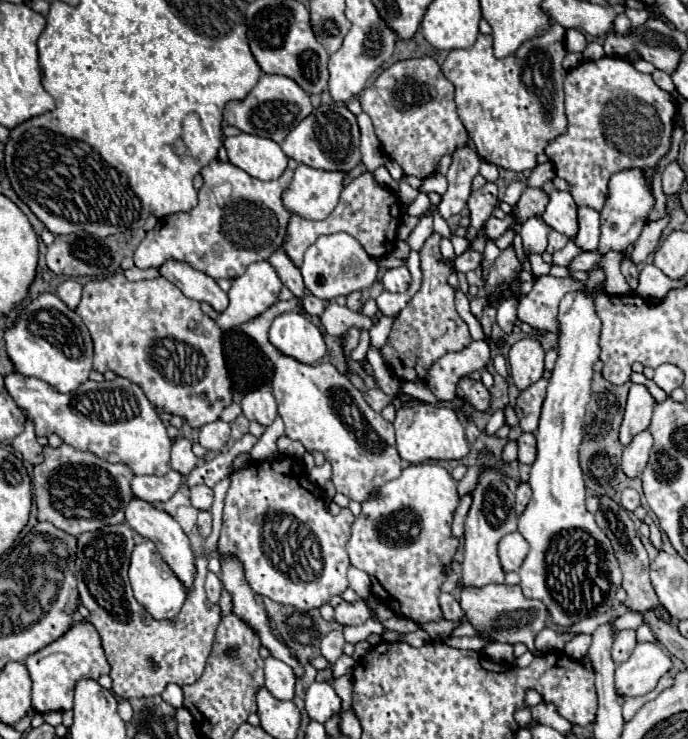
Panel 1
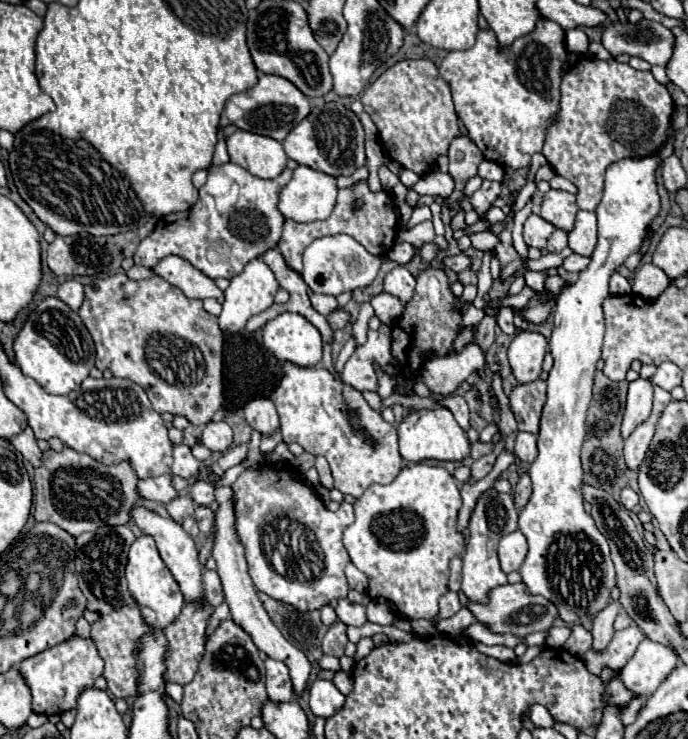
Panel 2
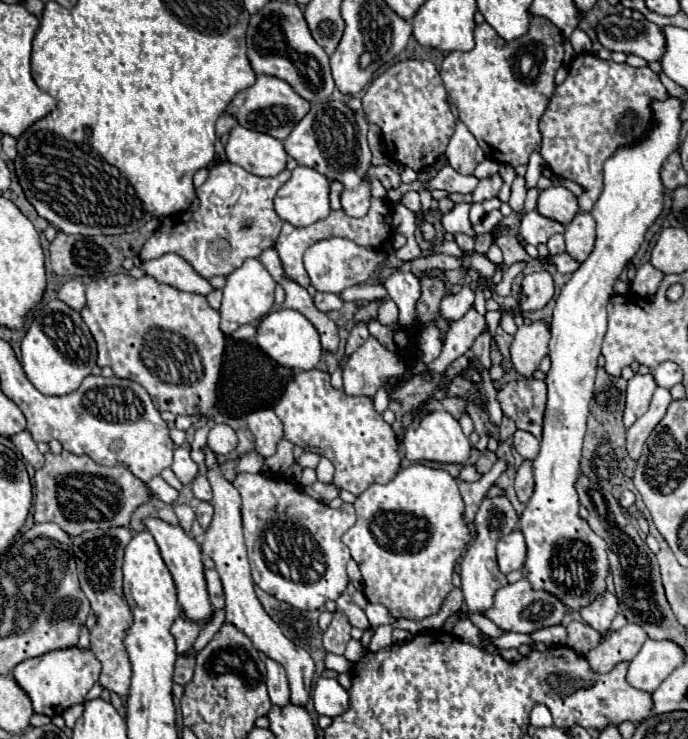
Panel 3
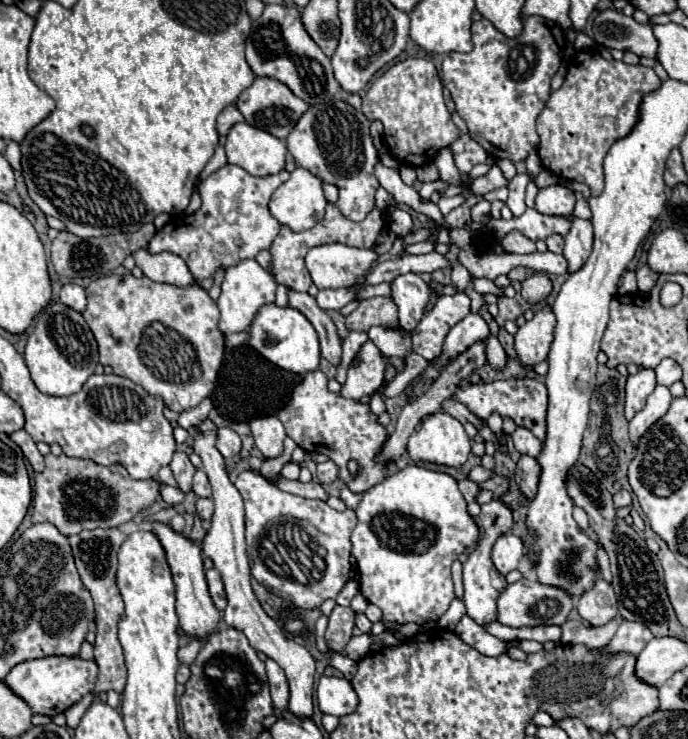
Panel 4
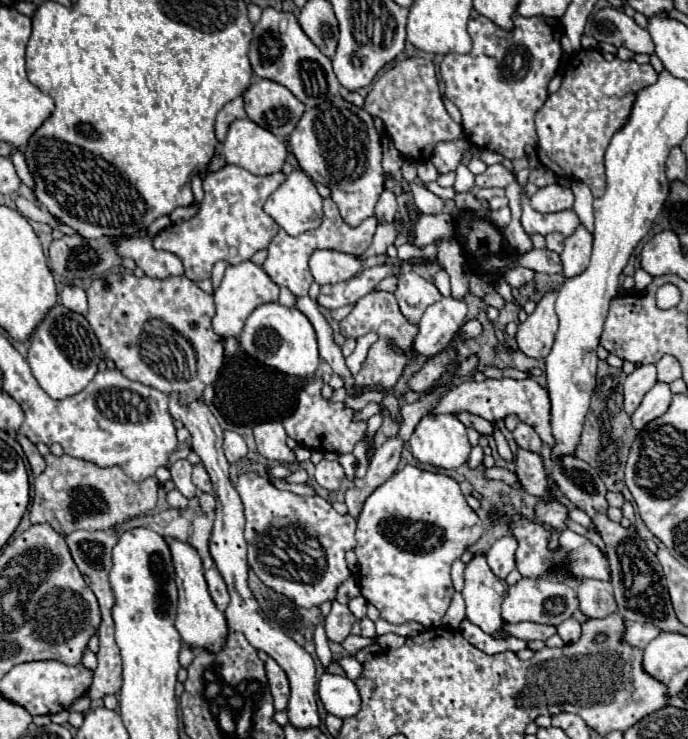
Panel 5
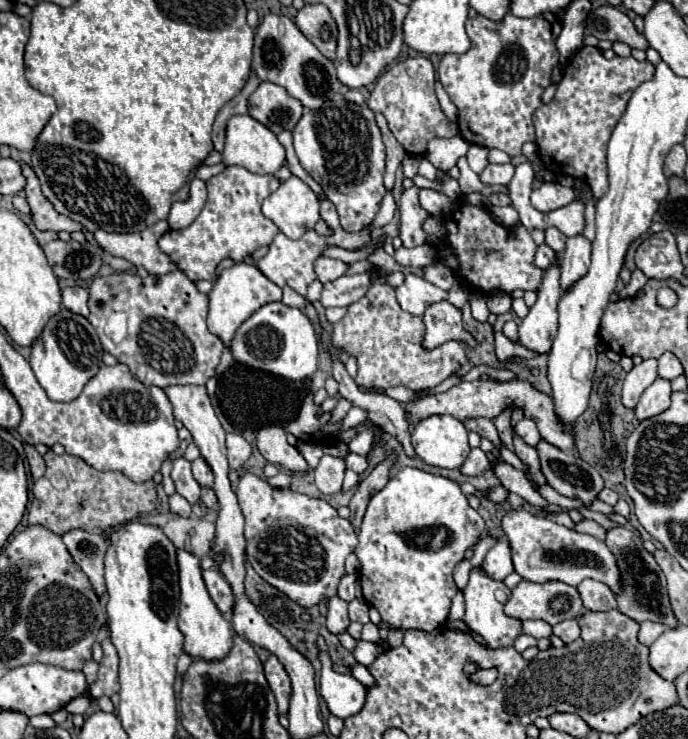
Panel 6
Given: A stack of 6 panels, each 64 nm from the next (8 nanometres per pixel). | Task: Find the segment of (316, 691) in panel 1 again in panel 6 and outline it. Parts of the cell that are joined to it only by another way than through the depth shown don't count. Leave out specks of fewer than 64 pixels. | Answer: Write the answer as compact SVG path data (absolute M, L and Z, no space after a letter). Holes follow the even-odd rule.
M318 636L316 646L320 650L320 662L322 662L320 696L324 698L328 710L342 720L358 714L366 700L366 686L362 686L350 674L338 674L332 670L328 646L322 636Z

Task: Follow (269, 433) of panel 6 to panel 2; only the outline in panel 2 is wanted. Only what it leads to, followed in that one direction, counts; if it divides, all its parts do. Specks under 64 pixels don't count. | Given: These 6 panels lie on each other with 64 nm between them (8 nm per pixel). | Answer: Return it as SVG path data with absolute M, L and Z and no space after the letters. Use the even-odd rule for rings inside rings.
M258 396L258 400L250 400L250 404L242 408L242 412L246 416L246 422L262 434L270 434L280 426L276 406L270 398Z

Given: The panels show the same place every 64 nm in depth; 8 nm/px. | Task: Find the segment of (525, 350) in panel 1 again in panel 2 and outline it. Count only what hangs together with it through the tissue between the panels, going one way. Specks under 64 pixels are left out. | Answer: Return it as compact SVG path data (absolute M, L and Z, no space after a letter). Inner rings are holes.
M520 330L508 348L508 362L514 378L520 384L534 382L542 372L542 360L546 354L546 338L542 334Z

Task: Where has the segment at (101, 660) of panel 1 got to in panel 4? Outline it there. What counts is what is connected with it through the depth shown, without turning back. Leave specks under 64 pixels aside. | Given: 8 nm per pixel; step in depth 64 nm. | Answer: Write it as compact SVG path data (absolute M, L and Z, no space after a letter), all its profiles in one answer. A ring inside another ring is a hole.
M44 656L14 666L4 682L30 704L34 714L44 714L52 718L76 704L84 694L94 690L96 676L98 664L94 660L82 660L80 656Z

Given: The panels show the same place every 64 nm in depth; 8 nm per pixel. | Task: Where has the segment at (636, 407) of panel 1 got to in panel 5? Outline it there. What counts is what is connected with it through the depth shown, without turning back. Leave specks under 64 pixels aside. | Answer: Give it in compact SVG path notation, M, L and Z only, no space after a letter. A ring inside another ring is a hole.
M636 366L636 370L624 382L624 410L628 416L634 414L646 392L656 384L656 366Z

